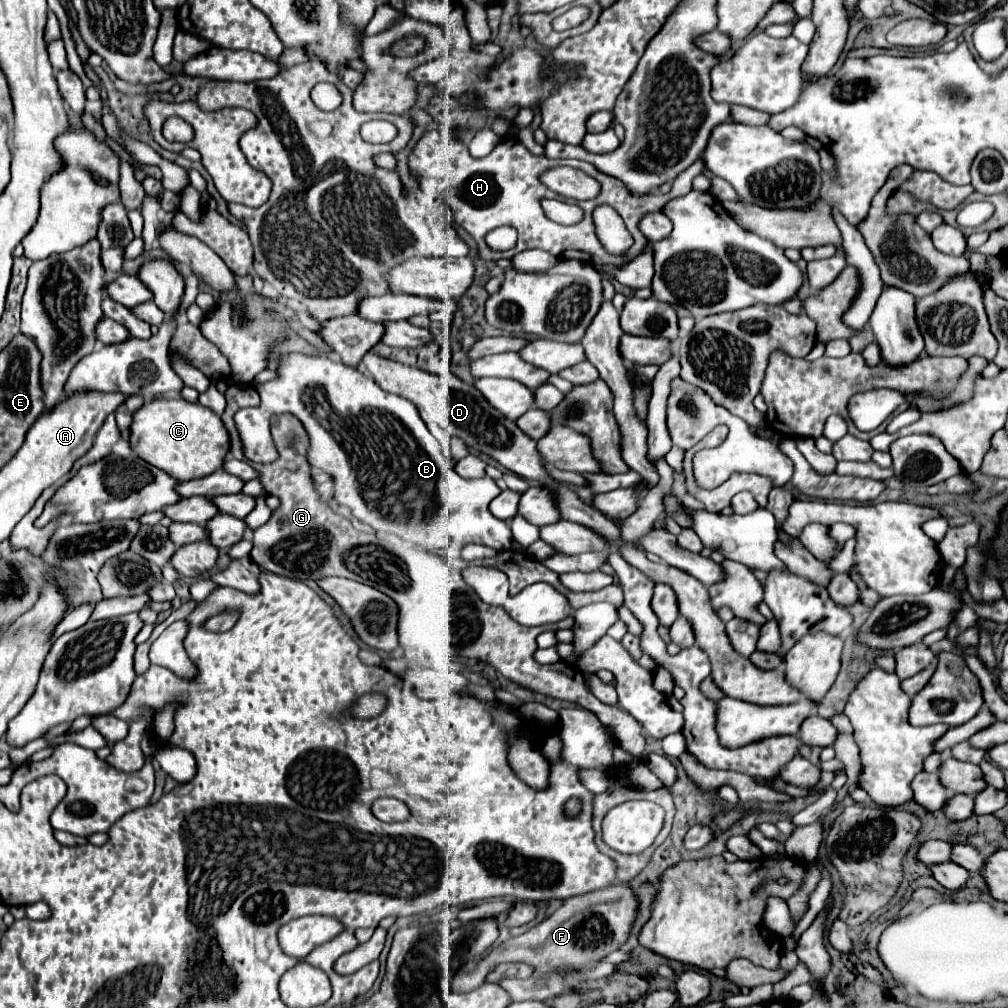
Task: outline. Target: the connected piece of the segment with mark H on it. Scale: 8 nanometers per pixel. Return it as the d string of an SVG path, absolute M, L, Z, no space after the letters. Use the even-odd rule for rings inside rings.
M428 130L416 144L416 148L412 150L410 158L408 158L408 166L412 170L412 174L424 182L428 178L436 178L436 180L444 180L444 200L450 206L450 212L454 216L454 222L458 226L462 226L476 242L480 248L480 256L486 260L500 260L500 258L512 258L522 250L530 250L530 248L540 248L546 250L550 254L554 254L556 258L564 260L564 258L576 258L576 260L584 260L584 262L594 262L598 264L620 264L620 260L632 260L632 256L636 256L636 252L640 252L640 248L644 248L644 244L648 242L642 232L638 230L640 220L650 214L650 212L660 212L670 200L686 196L692 190L692 180L694 176L704 172L704 160L698 158L688 170L680 172L674 180L674 186L668 194L648 194L648 196L632 196L624 184L600 170L596 170L592 164L588 162L580 162L580 160L548 160L548 158L540 158L534 156L526 150L526 146L522 142L518 142L516 138L508 136L502 138L502 142L494 148L494 152L486 158L474 158L468 152L468 146L462 144L456 136L452 134L438 134L438 130ZM554 166L572 166L578 170L584 170L586 174L590 174L592 178L596 178L602 184L602 192L596 200L588 200L588 202L576 202L570 198L564 198L556 192L552 192L550 188L546 188L540 182L540 174L554 168ZM542 198L556 198L568 204L578 204L586 214L584 220L574 224L574 226L562 226L556 224L552 220L546 218L544 210L540 208L540 200ZM598 204L608 204L612 206L624 220L628 232L634 238L634 244L624 252L624 254L610 254L598 240L596 232L594 232L594 220L592 220L592 212ZM498 226L512 226L518 232L518 242L514 248L506 250L506 252L496 252L492 250L484 236L498 228Z

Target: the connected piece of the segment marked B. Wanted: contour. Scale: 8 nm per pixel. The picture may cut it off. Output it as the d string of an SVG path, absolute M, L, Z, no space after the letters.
M282 356L278 378L260 384L258 394L262 398L262 412L266 416L292 412L306 428L312 450L308 462L312 468L320 468L334 478L336 502L354 510L352 514L364 524L376 528L376 532L392 532L404 540L410 540L424 550L438 550L446 546L462 548L466 544L484 544L494 550L510 550L510 524L490 514L490 502L502 492L488 476L478 480L464 480L456 474L456 462L442 454L440 442L430 434L416 406L396 394L384 392L372 378L364 376L356 368L350 368L328 356Z

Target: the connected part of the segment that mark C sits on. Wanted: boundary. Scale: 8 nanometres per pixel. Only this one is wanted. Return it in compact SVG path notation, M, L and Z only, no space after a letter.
M174 391L146 402L136 412L130 446L142 460L164 468L164 472L172 472L176 480L184 482L220 470L230 450L230 436L216 412L198 402L186 402L180 392Z

